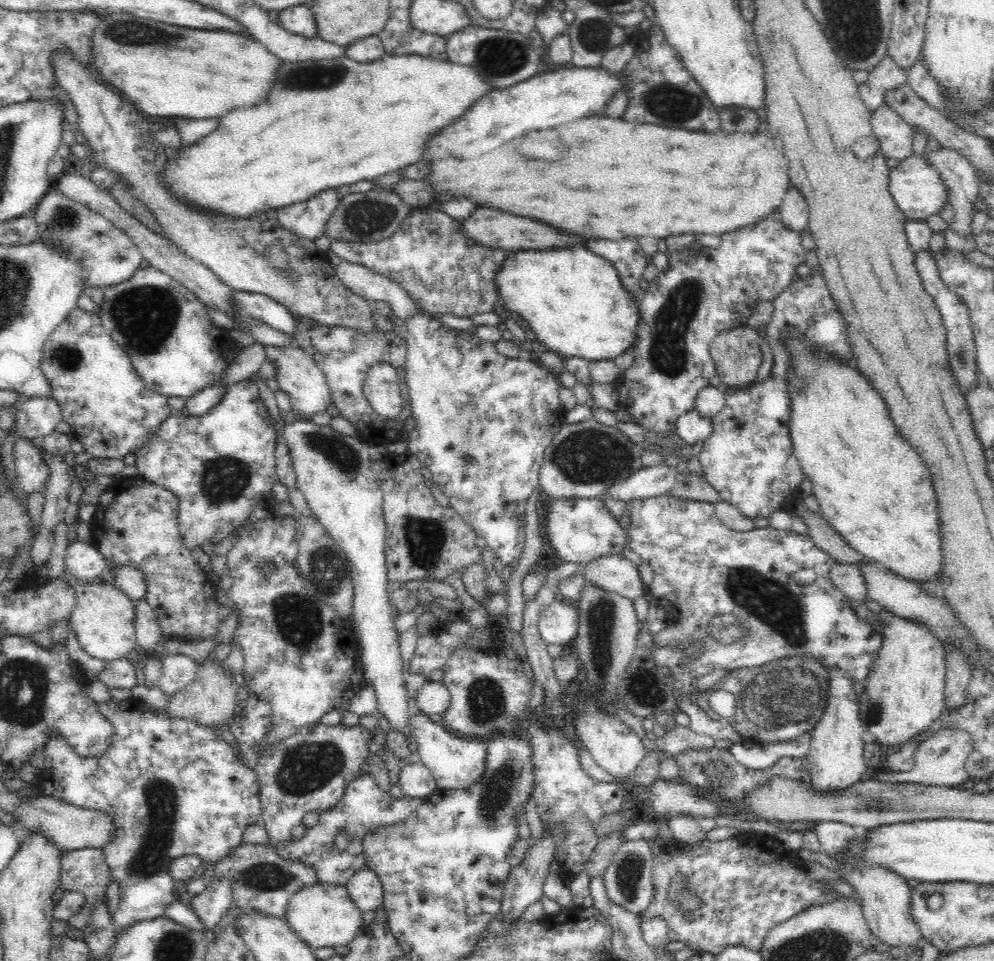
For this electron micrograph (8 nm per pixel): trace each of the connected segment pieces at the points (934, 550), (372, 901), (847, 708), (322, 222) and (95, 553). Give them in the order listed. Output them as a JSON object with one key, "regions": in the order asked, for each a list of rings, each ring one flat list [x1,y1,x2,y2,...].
{"regions":[[[786,333,789,352,787,389,790,397,789,435,794,456,813,484,821,517,860,555,902,578,917,582,941,577,938,503,930,472,912,445,898,432,882,395,868,380,836,355,808,343,804,335]],[[367,866,360,868,347,882,347,891,362,913,375,911,383,904,382,881]],[[836,666,830,667,828,677,830,677,830,688,828,688,828,698,826,698,826,711,824,711,824,715,816,726,809,732,811,735,811,746,804,758,806,769,810,772,810,779,812,779,812,787,814,787,814,791,820,791,820,793,846,791,859,781,872,776,872,771,870,771,868,765,866,765,866,760,863,758,864,732,866,730,860,719,859,694,854,690,852,678,845,676]],[[336,189,322,190,302,202,277,208,277,219,282,228,314,240,325,235,326,222,339,202]],[[80,539,69,542,66,547,65,568,80,582,95,582,100,580,104,569,108,567,106,559,93,543]]]}

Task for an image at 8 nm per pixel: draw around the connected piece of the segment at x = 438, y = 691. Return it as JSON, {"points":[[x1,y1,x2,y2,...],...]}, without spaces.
{"points":[[428,680,415,694,418,709,430,717,444,714,444,711,448,710,450,706,450,699,449,690,441,681]]}

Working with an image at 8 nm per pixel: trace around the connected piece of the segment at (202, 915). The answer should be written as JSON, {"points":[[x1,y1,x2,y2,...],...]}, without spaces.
{"points":[[225,878,208,879,206,888,192,897,190,906,209,937,226,911,234,906,231,884]]}

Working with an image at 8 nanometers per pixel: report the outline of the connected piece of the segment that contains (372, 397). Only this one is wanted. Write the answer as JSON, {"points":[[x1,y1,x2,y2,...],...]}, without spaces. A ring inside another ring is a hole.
{"points":[[388,362,375,363,367,373,362,393,382,419,402,412,404,391,396,369]]}

